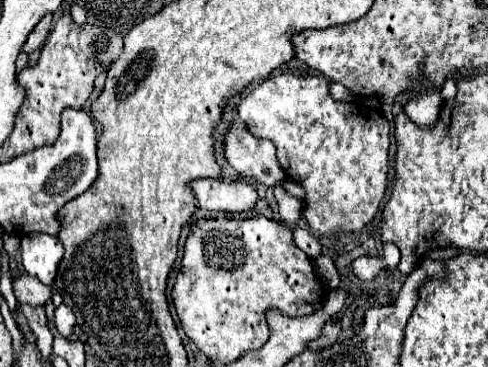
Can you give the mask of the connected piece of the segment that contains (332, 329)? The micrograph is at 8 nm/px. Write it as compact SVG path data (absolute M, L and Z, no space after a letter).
M329 320L329 322L323 326L321 336L319 336L317 340L311 340L311 342L307 344L307 348L309 348L309 350L313 350L313 348L325 350L325 348L333 346L339 338L341 338L341 324L339 324L337 320Z

